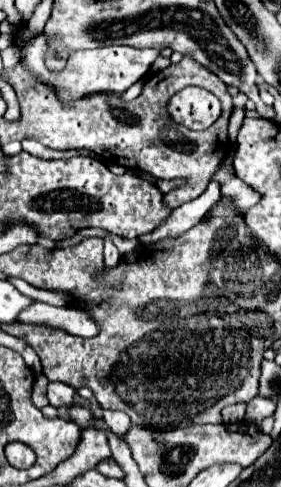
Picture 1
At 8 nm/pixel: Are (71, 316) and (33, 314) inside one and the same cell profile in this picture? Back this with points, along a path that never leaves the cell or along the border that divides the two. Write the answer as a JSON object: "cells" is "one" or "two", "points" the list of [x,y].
{"cells":"one","points":[[52,318]]}

